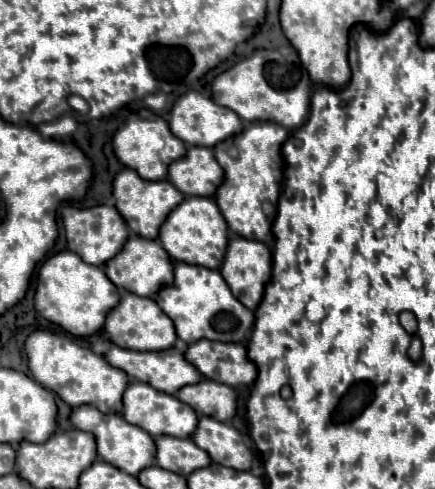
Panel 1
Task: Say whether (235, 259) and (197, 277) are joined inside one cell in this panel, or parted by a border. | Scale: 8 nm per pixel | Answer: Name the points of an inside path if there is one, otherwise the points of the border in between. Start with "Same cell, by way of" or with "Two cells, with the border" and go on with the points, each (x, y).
Two cells, with the border (219, 269), (220, 274), (231, 288), (232, 294), (246, 308), (255, 311)

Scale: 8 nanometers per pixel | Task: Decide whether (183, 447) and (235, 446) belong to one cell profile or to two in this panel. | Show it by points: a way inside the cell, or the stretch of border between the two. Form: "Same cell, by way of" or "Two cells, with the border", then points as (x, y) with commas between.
Two cells, with the border (192, 437), (192, 440), (208, 453), (211, 462)

